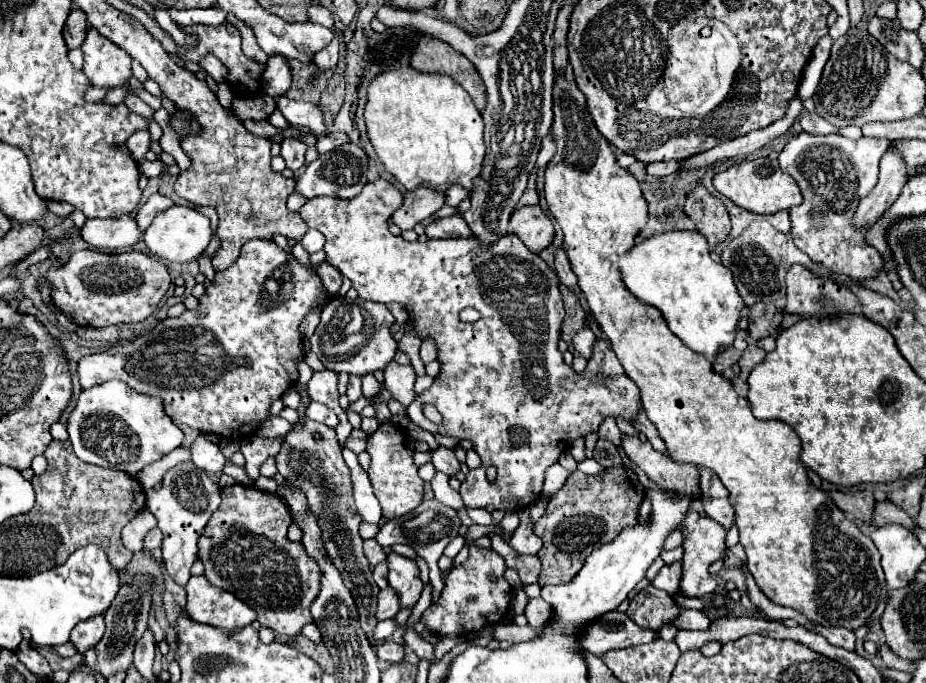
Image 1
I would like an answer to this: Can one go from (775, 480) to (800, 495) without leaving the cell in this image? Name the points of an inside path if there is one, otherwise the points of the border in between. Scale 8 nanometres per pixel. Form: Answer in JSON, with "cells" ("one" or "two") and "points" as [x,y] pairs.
{"cells":"one","points":[[788,490]]}

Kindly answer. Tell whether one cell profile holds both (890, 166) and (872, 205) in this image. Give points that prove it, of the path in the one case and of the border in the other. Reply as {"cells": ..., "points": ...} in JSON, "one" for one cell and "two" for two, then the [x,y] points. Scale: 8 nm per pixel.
{"cells":"one","points":[[881,186]]}

